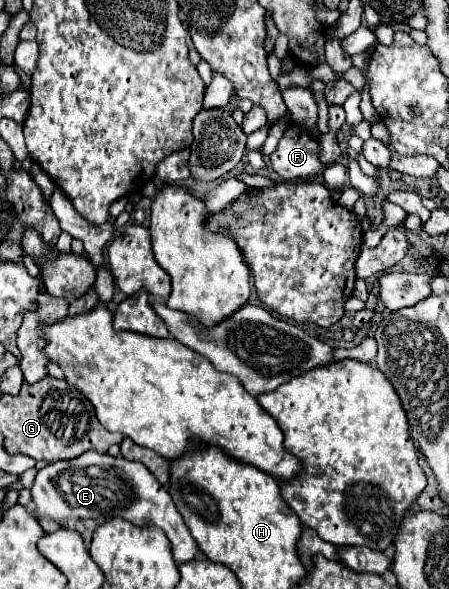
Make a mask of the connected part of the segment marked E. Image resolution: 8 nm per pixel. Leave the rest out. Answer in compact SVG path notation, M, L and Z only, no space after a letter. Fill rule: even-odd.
M86 451L76 459L64 459L42 467L32 485L32 501L36 515L52 521L80 521L80 519L112 519L122 517L136 527L158 527L172 543L176 565L196 557L198 545L182 521L170 493L156 483L146 465L126 461L124 457L102 455Z

